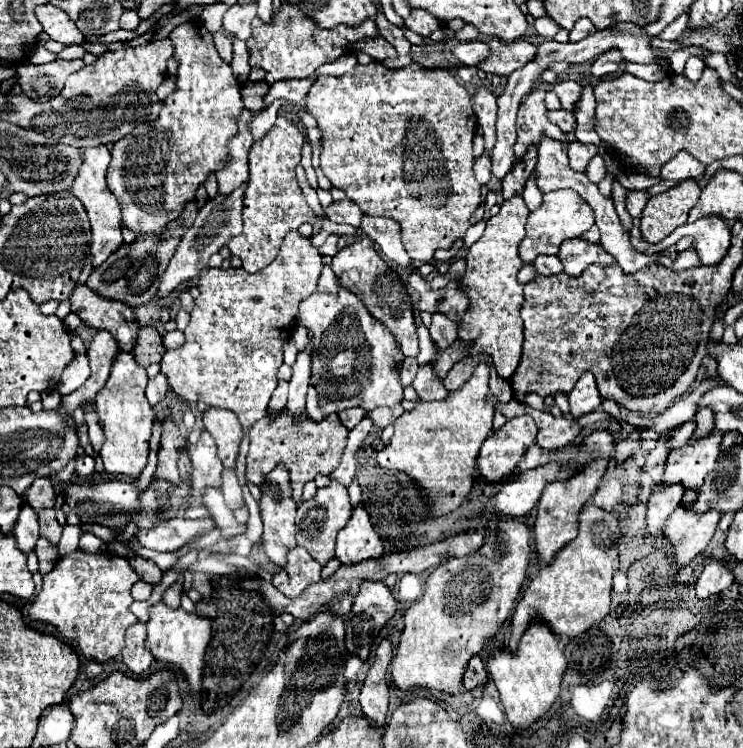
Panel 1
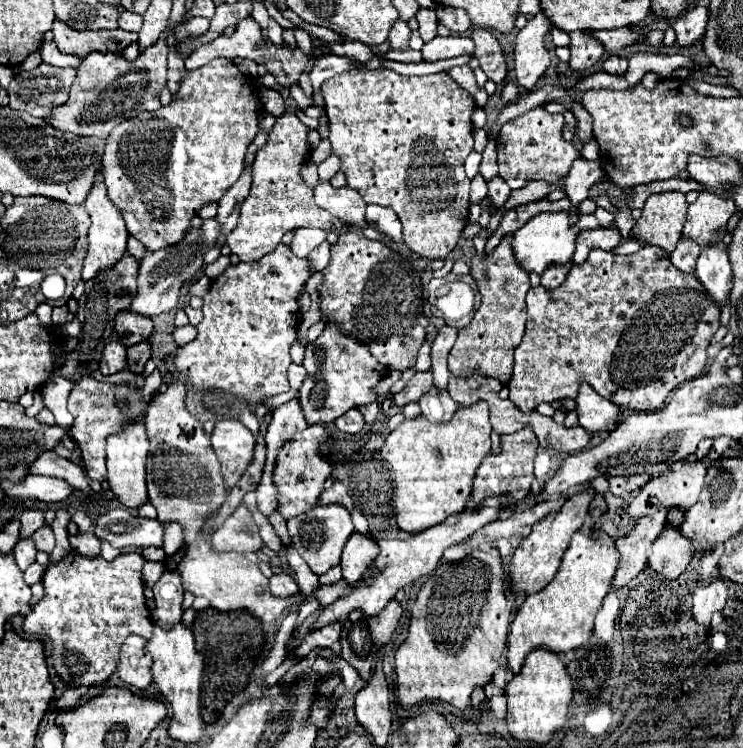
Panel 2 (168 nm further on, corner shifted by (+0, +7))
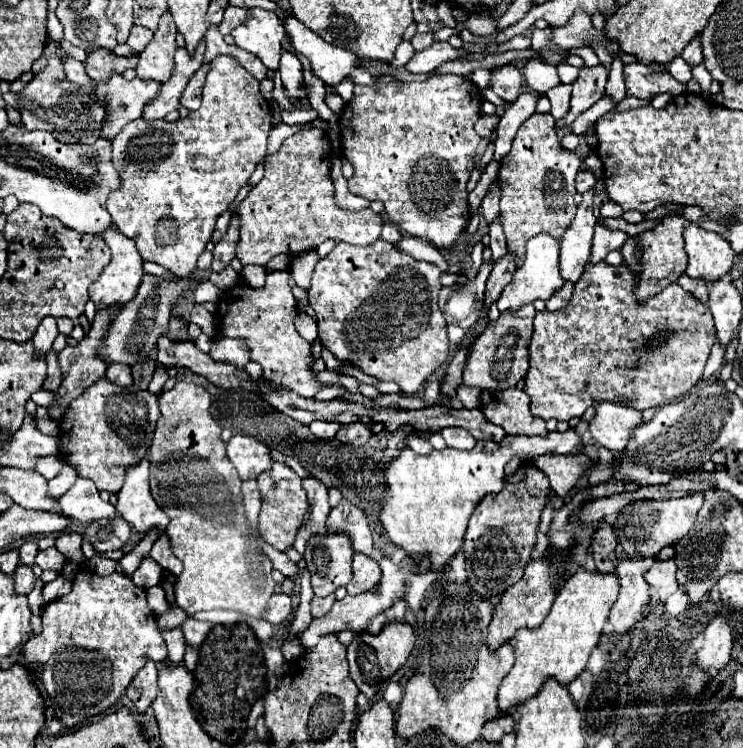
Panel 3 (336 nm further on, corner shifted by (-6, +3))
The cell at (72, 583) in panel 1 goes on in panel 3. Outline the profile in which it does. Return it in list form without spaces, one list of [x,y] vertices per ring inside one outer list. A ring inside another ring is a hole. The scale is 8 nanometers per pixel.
[[[89,568],[79,570],[73,578],[71,592],[49,602],[41,614],[41,620],[41,634],[33,634],[25,642],[23,654],[31,666],[37,666],[47,704],[55,708],[55,716],[61,718],[65,726],[77,726],[91,716],[103,714],[121,698],[125,686],[135,676],[135,670],[143,666],[147,656],[155,662],[161,662],[167,656],[167,646],[159,634],[155,614],[147,606],[145,590],[135,586],[129,574],[113,572],[109,576],[99,576]]]

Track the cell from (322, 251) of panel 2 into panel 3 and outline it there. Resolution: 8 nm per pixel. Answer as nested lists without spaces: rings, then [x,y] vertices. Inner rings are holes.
[[[309,250],[307,254],[303,254],[303,258],[297,258],[297,260],[291,262],[291,274],[293,274],[297,286],[309,288],[311,274],[313,274],[313,268],[315,268],[317,262],[319,262],[317,250]]]

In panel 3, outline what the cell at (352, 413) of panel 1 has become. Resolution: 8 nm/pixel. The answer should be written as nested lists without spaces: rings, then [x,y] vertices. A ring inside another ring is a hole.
[[[351,422],[347,426],[339,428],[339,434],[335,436],[339,442],[343,444],[353,444],[353,446],[363,446],[367,442],[367,438],[371,436],[371,430],[367,424],[363,422]]]

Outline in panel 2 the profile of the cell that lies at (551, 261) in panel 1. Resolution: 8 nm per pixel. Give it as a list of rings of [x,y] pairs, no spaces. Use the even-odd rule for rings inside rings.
[[[571,262],[563,266],[549,266],[541,276],[541,286],[545,286],[545,290],[555,290],[557,286],[561,286],[561,282],[565,282],[569,270],[571,270]]]

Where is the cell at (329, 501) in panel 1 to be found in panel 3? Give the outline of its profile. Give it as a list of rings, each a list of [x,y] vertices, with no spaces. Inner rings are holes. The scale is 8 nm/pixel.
[[[313,534],[303,554],[311,572],[313,592],[327,596],[337,586],[345,586],[351,580],[351,558],[353,548],[347,534]]]

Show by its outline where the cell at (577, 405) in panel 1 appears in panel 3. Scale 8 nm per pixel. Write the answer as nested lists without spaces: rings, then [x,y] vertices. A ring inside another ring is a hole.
[[[595,402],[593,406],[595,406],[595,416],[589,422],[589,432],[593,440],[611,452],[621,452],[627,446],[631,428],[641,424],[641,412],[629,406],[617,406],[615,402]]]

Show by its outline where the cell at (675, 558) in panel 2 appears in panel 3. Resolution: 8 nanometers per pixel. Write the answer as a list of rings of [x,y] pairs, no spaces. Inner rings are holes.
[[[675,558],[657,560],[645,574],[645,580],[655,588],[661,602],[665,602],[677,588],[677,562]]]

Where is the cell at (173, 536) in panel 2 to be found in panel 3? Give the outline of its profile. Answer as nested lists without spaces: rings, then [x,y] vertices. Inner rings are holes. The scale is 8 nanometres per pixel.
[[[161,534],[159,540],[153,544],[153,550],[149,554],[153,560],[157,560],[165,570],[173,572],[175,576],[181,574],[181,562],[175,558],[173,550],[171,550],[171,542],[169,542],[169,536],[167,534]]]

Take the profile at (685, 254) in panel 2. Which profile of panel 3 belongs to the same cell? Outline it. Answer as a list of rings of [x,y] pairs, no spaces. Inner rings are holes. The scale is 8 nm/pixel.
[[[683,274],[683,276],[679,278],[679,284],[681,284],[687,292],[697,294],[699,300],[707,302],[707,280],[705,280],[705,278],[691,278],[689,274]]]

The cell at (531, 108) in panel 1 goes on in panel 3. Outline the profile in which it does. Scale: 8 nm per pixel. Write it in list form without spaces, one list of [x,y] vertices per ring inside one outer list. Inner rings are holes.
[[[533,114],[517,130],[511,152],[501,160],[499,186],[501,186],[501,216],[507,246],[517,254],[517,266],[523,262],[525,242],[539,232],[563,236],[563,230],[575,216],[575,176],[583,160],[561,146],[555,120],[551,114]]]

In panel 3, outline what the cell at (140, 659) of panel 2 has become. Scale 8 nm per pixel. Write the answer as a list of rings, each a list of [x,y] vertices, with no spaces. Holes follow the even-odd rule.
[[[151,658],[145,660],[143,668],[127,686],[127,696],[135,704],[137,712],[145,712],[151,706],[153,698],[157,696],[157,664],[151,662]]]

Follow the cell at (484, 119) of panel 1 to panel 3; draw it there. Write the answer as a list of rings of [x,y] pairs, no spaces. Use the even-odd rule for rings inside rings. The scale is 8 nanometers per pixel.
[[[493,182],[483,198],[483,204],[481,204],[481,210],[483,210],[483,216],[487,220],[487,224],[491,224],[495,220],[495,216],[499,214],[499,198],[501,198],[501,190],[499,190],[499,184]]]

